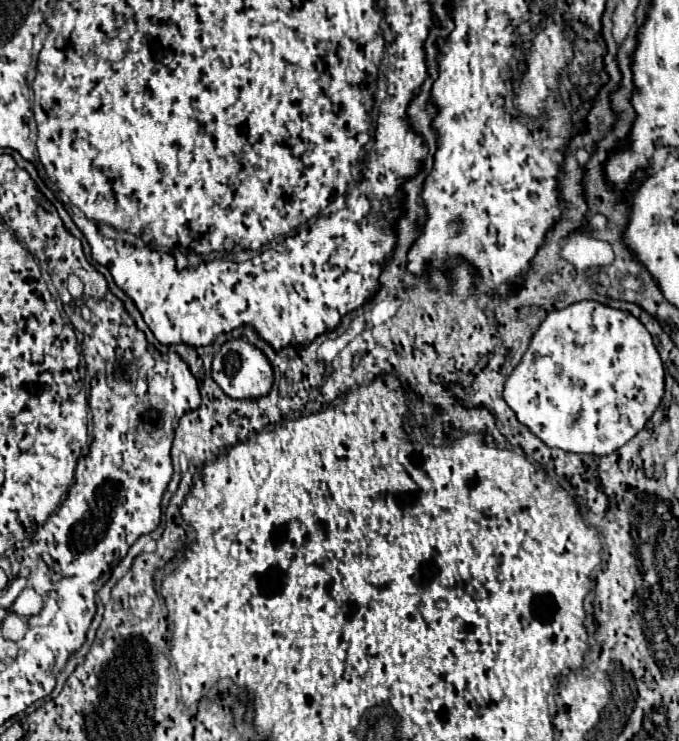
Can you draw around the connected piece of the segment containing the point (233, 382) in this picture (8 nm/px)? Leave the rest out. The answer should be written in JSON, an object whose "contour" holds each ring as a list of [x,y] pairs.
{"contour":[[[229,340],[221,346],[217,356],[213,358],[211,376],[217,386],[233,400],[259,400],[269,394],[273,382],[273,370],[269,360],[261,354],[261,350],[245,340]]]}

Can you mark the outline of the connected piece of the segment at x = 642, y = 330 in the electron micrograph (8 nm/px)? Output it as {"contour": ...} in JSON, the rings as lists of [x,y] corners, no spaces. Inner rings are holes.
{"contour":[[[583,300],[569,308],[549,312],[541,322],[541,328],[533,334],[519,366],[507,378],[503,398],[517,420],[547,446],[573,454],[605,456],[619,450],[643,430],[647,420],[659,408],[663,392],[663,364],[647,328],[629,312]]]}

